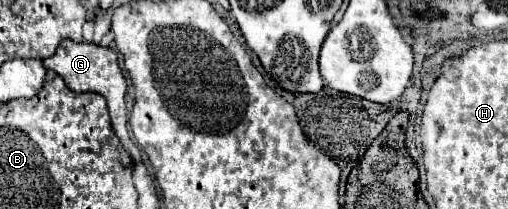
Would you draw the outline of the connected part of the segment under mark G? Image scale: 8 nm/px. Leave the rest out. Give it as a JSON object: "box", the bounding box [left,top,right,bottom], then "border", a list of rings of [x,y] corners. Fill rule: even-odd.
{"box":[43,41,141,163],"border":[[[61,41],[59,43],[59,49],[43,59],[43,65],[45,69],[53,69],[57,75],[61,75],[67,83],[69,89],[81,93],[81,91],[93,91],[93,93],[101,93],[105,99],[107,99],[107,107],[109,107],[109,113],[111,113],[111,125],[113,125],[113,131],[115,135],[121,139],[125,151],[129,153],[129,157],[133,157],[135,163],[141,161],[141,155],[139,155],[139,147],[131,141],[129,137],[129,131],[127,131],[127,111],[125,111],[125,91],[127,91],[127,83],[125,83],[125,77],[119,69],[119,63],[117,63],[117,55],[111,47],[101,47],[101,45],[95,45],[95,43],[77,43],[77,41]]]}

